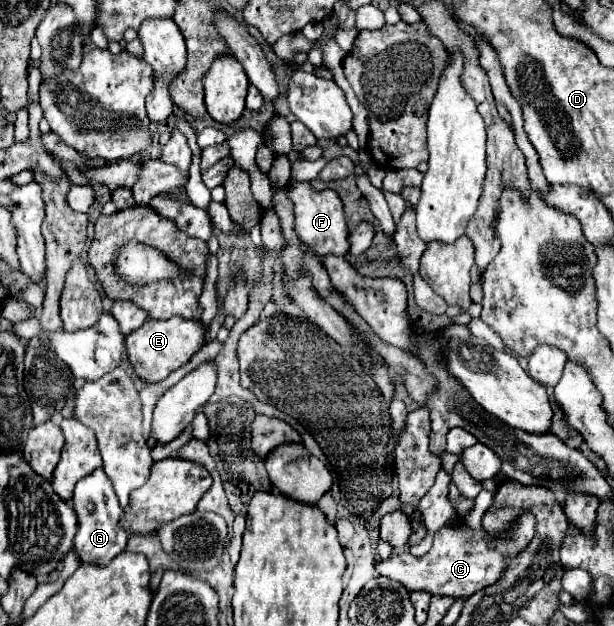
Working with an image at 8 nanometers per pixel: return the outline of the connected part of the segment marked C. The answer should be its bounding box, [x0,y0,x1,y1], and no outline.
[377,512,535,598]

